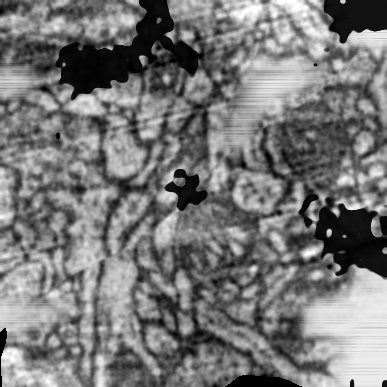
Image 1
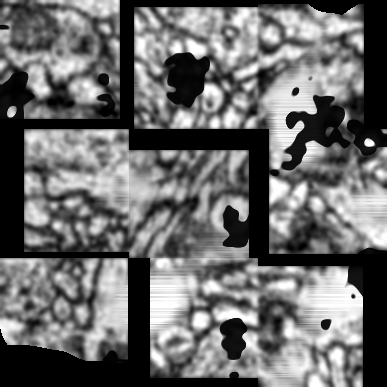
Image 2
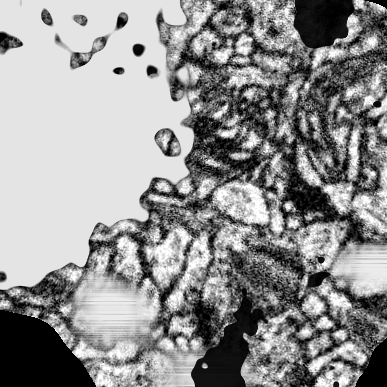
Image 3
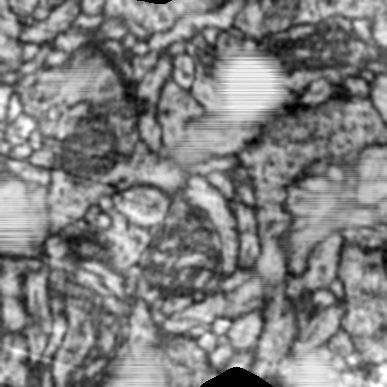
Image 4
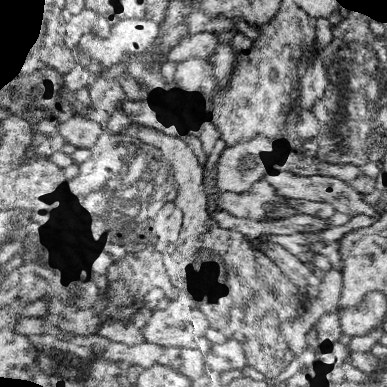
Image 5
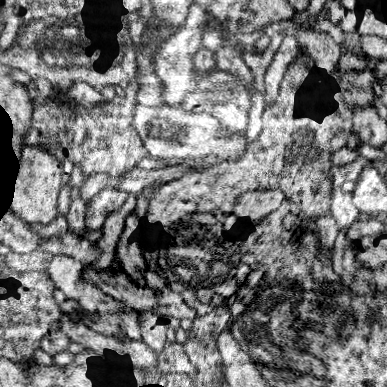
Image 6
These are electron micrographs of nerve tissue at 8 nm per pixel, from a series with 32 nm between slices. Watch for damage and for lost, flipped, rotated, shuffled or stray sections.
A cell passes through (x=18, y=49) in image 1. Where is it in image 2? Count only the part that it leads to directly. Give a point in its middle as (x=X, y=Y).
(x=65, y=40)

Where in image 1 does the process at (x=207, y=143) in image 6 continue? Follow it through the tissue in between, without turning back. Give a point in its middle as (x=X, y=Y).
(x=123, y=158)

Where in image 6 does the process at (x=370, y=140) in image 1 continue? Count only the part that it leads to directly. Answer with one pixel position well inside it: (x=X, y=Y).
(x=346, y=156)

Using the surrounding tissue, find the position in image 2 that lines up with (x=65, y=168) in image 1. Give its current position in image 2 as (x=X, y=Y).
(x=110, y=171)

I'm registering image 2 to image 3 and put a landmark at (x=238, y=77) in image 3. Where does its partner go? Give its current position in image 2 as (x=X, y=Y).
(x=206, y=290)

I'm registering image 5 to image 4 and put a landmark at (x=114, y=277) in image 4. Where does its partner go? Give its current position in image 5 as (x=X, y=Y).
(x=105, y=269)

